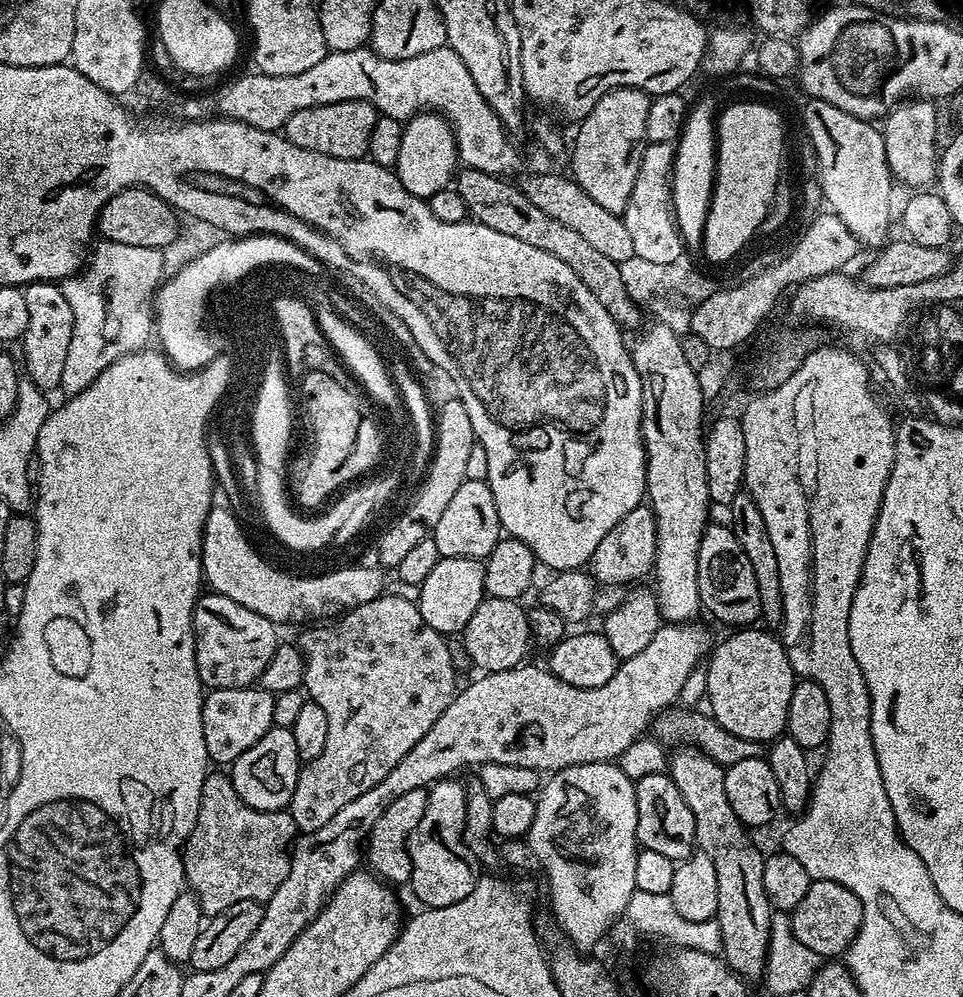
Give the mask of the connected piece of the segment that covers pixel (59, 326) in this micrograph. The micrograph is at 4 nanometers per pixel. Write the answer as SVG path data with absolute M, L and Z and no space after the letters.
M56 282L29 284L24 288L24 297L30 310L30 326L26 326L22 341L23 371L27 379L34 381L39 388L59 389L62 382L62 366L66 362L66 350L70 350L70 338L74 334L74 310L70 310L70 302L66 302L59 283Z

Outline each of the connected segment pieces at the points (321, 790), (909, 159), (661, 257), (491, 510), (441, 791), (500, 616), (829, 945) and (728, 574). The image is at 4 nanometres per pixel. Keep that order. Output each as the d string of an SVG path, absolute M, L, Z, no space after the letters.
M381 594L362 606L350 609L331 622L308 626L298 639L298 647L304 656L303 691L326 710L326 747L318 758L307 761L301 767L300 777L294 786L292 801L287 811L291 812L301 833L313 832L326 826L342 806L354 802L366 790L371 790L406 758L415 744L438 722L442 710L450 706L456 697L456 664L443 635L426 626L419 603L404 598Z
M909 98L896 105L882 120L884 145L886 146L886 162L897 181L900 180L908 190L928 190L938 180L938 148L936 152L936 108L931 99Z
M666 142L645 143L642 162L638 166L638 178L634 178L634 190L626 210L622 213L624 225L634 242L634 256L659 265L677 263L686 252L684 240L676 224L672 172L675 170L676 144Z
M464 480L446 506L438 526L430 530L432 541L438 546L440 556L450 558L470 558L483 561L502 539L502 529L498 518L498 506L487 480Z
M456 778L436 781L428 788L426 814L422 814L422 822L414 826L408 839L408 853L412 867L410 889L412 888L413 894L421 900L424 908L454 906L454 902L462 902L462 898L466 898L466 894L474 890L478 879L478 868L475 856L464 841L465 826L464 784L456 781Z
M485 595L484 601L470 614L470 622L466 622L462 639L464 652L472 659L472 664L481 673L497 672L519 668L529 659L528 647L533 647L534 637L529 613L524 612L520 600L507 600Z
M835 878L813 879L806 890L806 898L790 913L794 938L802 942L818 958L840 958L847 953L849 944L862 926L862 902L847 883Z
M709 523L702 534L702 546L698 550L698 594L703 611L724 624L733 624L733 629L755 625L761 619L753 567L727 523Z

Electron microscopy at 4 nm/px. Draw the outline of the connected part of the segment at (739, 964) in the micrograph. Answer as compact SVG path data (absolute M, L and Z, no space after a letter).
M680 746L673 752L666 771L672 777L674 786L678 786L678 794L682 794L686 806L690 806L690 814L694 814L699 851L714 862L714 870L718 873L718 910L715 919L722 934L722 959L745 981L759 981L768 961L770 922L774 915L762 886L765 853L756 849L755 842L748 837L751 836L749 829L744 827L738 814L734 814L726 798L724 768L699 748Z

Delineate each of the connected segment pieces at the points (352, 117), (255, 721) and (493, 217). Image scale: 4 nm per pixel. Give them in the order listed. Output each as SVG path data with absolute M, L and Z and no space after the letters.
M368 100L334 102L330 106L298 110L298 114L284 123L282 134L287 140L294 142L294 146L302 146L302 150L314 150L330 158L359 160L368 151L377 115L375 106Z
M259 686L211 689L204 696L202 706L202 738L206 738L209 761L216 766L231 766L237 758L246 754L246 750L250 750L250 746L254 746L254 742L258 742L258 738L262 738L262 734L266 734L274 726L275 701L276 697L273 693L267 692L265 688Z
M461 167L454 177L454 187L458 194L462 194L462 202L466 202L468 215L473 221L482 226L490 226L490 230L498 230L498 234L507 234L510 238L518 238L520 244L534 246L537 252L554 254L554 258L562 258L574 274L606 306L610 318L619 324L621 329L629 330L640 320L641 305L627 293L622 282L620 265L610 258L606 258L590 242L585 242L570 226L558 222L558 218L550 218L546 210L538 210L530 198L526 198L519 186L511 184L511 179L504 176L491 176L482 170Z

